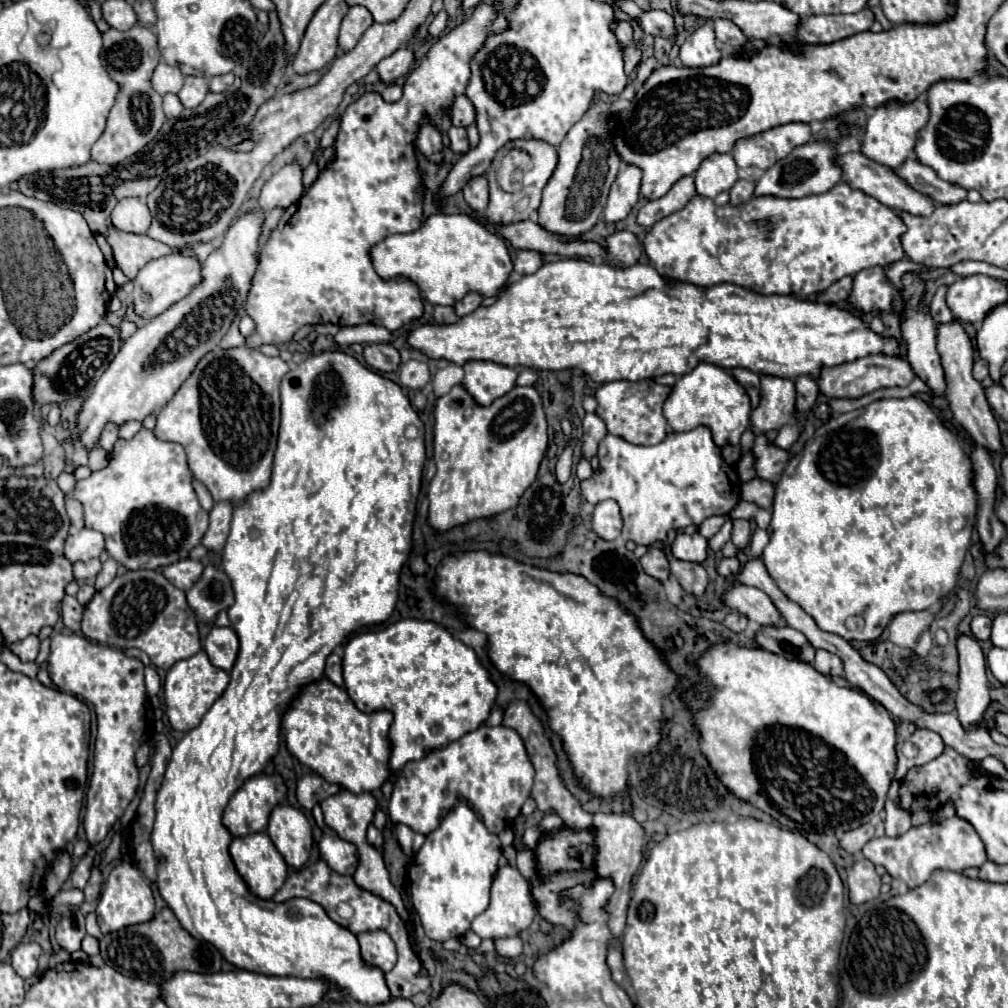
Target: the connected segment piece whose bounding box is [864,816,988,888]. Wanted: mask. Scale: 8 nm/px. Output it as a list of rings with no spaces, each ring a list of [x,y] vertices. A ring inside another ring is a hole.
[[[958,816],[946,818],[942,822],[936,822],[936,820],[926,822],[922,826],[910,828],[906,834],[896,838],[890,838],[890,836],[872,838],[864,846],[864,856],[874,864],[882,864],[892,878],[904,880],[908,888],[918,888],[938,868],[962,872],[966,868],[980,868],[980,864],[988,860],[978,832],[972,828],[968,820],[962,820]]]

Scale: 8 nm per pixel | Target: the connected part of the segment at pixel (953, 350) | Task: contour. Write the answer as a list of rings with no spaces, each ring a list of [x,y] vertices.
[[[958,320],[938,326],[938,352],[942,356],[942,366],[946,372],[946,384],[948,384],[946,394],[948,394],[948,402],[950,402],[954,420],[988,452],[1002,452],[1004,446],[1000,440],[998,422],[986,400],[982,384],[978,380],[974,380],[974,376],[972,376],[972,354],[974,354],[972,342]]]

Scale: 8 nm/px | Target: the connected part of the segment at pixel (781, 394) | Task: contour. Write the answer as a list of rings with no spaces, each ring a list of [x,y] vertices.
[[[760,376],[762,398],[760,406],[752,412],[752,428],[762,434],[768,430],[780,430],[794,418],[796,388],[794,380],[780,376]]]

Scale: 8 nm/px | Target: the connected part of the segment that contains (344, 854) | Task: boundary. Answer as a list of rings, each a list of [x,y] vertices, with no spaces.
[[[324,834],[318,842],[318,850],[328,868],[332,868],[336,874],[350,874],[350,858],[358,858],[356,846],[338,838],[336,834]]]

